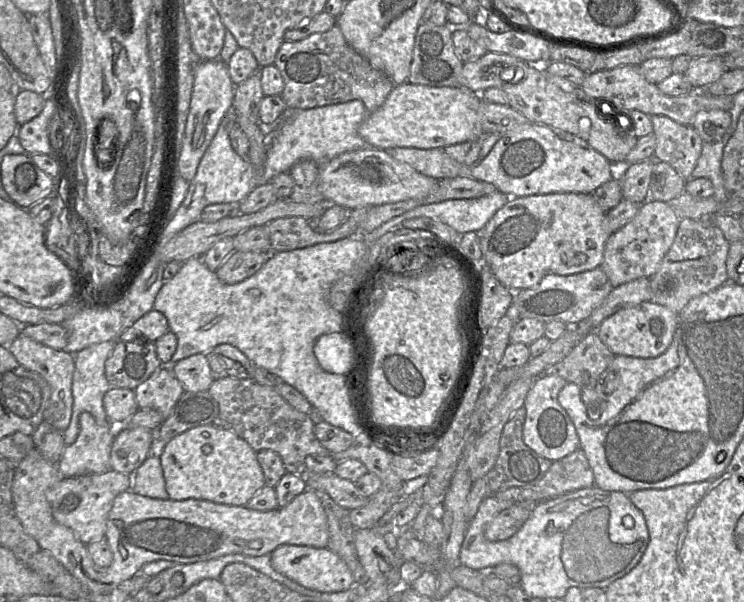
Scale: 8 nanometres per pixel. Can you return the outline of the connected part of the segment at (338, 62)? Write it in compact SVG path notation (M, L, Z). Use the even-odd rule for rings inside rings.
M336 24L326 32L299 41L284 40L273 64L283 77L281 97L289 108L310 109L358 99L364 103L367 113L372 113L384 104L395 86L348 44Z

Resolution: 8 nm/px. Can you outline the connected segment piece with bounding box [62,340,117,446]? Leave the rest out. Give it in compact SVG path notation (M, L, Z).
M108 340L93 344L74 354L75 369L72 378L72 417L67 429L62 432L66 446L72 444L77 439L79 433L79 415L81 413L90 413L98 424L104 424L107 419L103 399L111 386L105 374L105 362L113 351L115 341L117 340Z

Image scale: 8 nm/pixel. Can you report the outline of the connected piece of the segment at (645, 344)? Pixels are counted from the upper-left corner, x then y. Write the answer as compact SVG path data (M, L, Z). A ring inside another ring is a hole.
M645 301L618 310L602 321L596 332L615 356L655 358L670 346L677 325L678 314L655 302Z

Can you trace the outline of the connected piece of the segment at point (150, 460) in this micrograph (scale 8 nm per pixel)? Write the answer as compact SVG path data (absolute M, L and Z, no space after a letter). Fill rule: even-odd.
M154 449L146 460L129 474L131 477L129 490L150 498L169 498L159 454L160 449Z

